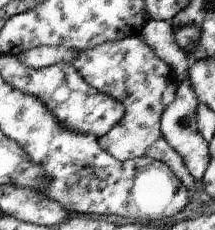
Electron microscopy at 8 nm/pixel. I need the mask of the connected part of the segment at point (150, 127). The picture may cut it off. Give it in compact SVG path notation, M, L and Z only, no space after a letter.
M138 36L125 37L113 42L104 42L84 51L74 51L62 46L30 48L20 52L17 58L30 69L47 68L51 64L65 63L73 68L94 89L113 97L124 108L123 118L107 134L97 138L106 153L118 161L137 157L149 157L168 165L188 190L193 187L194 178L160 131L160 116L165 107L176 99L178 80L176 74Z

